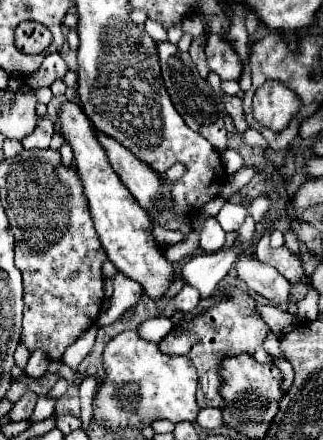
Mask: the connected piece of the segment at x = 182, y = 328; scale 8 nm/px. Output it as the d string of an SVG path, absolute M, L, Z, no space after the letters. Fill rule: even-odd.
M229 286L227 300L221 300L207 308L205 312L197 314L189 322L175 324L173 330L159 342L159 350L163 350L169 356L187 356L199 376L199 388L197 388L197 404L199 408L223 408L225 400L221 396L221 362L223 358L235 356L235 354L249 354L253 356L259 346L263 346L265 338L269 336L271 328L265 324L265 320L259 316L257 300L247 294L245 290L237 286Z

